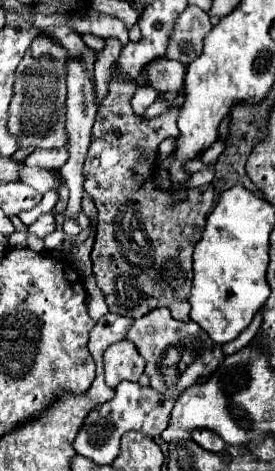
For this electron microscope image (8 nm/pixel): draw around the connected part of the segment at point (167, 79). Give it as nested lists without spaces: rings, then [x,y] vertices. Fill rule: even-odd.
[[[154,59],[140,69],[140,75],[146,77],[146,85],[158,93],[176,93],[186,75],[186,65],[172,59]]]

